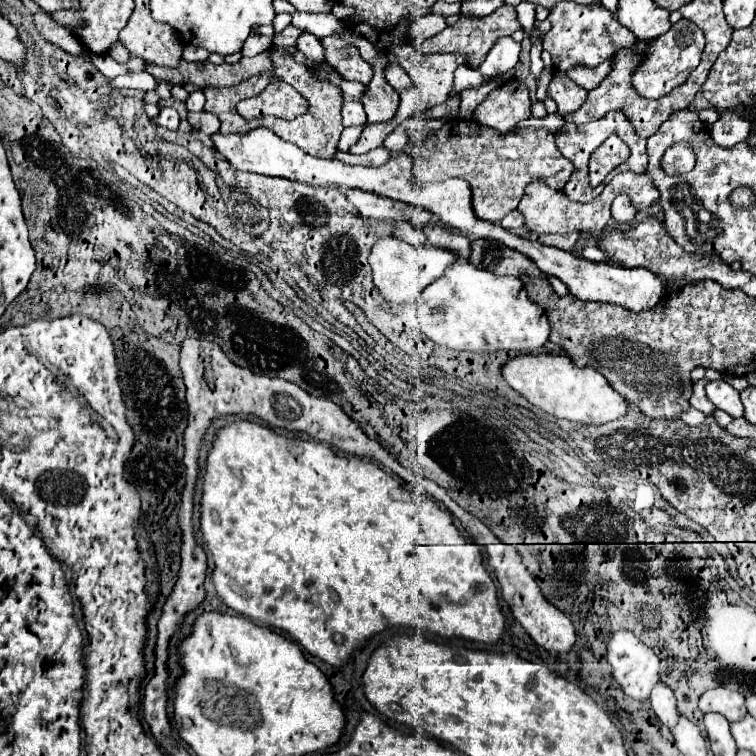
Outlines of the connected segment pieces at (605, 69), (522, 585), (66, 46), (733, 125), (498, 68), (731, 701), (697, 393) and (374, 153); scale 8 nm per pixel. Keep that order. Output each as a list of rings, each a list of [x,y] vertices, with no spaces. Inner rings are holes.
[[[604,61],[604,63],[600,63],[596,69],[570,69],[568,75],[570,75],[578,85],[582,85],[584,89],[590,91],[590,89],[598,87],[598,85],[604,81],[604,77],[610,75],[610,71],[612,71],[612,61]]]
[[[490,545],[488,547],[488,563],[496,573],[496,579],[500,583],[502,589],[502,597],[504,601],[510,605],[512,615],[516,617],[516,621],[528,631],[528,635],[532,637],[532,641],[546,649],[546,651],[556,651],[556,653],[568,653],[576,641],[576,633],[574,633],[574,625],[572,621],[568,621],[568,617],[558,611],[552,603],[548,603],[542,593],[536,587],[536,581],[530,577],[528,569],[524,567],[516,545]]]
[[[38,11],[34,15],[34,23],[36,23],[36,29],[42,33],[42,37],[58,47],[62,47],[66,53],[70,55],[82,55],[82,57],[88,57],[88,51],[80,45],[80,41],[76,41],[76,37],[64,29],[60,23],[56,23],[48,13],[44,11]]]
[[[736,111],[720,113],[720,119],[712,125],[710,135],[720,147],[734,147],[736,143],[744,141],[752,133],[752,123],[738,115]]]
[[[500,37],[490,49],[486,61],[480,65],[480,73],[492,77],[510,71],[518,63],[520,49],[520,43],[516,43],[512,37]]]
[[[716,687],[716,689],[710,689],[706,691],[700,701],[698,701],[698,707],[702,713],[708,713],[708,711],[714,711],[714,713],[720,713],[724,715],[730,723],[732,721],[740,721],[744,715],[746,715],[746,709],[744,709],[744,697],[736,691],[730,691],[726,687]]]
[[[698,381],[694,383],[694,389],[692,389],[692,397],[690,397],[690,405],[698,411],[702,411],[704,415],[710,415],[712,413],[712,403],[708,401],[706,393],[704,393],[704,385],[706,381]]]
[[[376,147],[368,153],[362,155],[352,155],[352,153],[336,153],[336,157],[340,157],[340,161],[344,163],[352,163],[352,165],[364,165],[364,167],[380,167],[384,163],[390,161],[390,151],[386,147]]]

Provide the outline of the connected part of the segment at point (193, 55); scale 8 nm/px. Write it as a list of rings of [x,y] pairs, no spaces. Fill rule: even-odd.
[[[186,45],[184,51],[182,51],[182,59],[184,61],[204,61],[208,59],[208,51],[202,49],[202,47],[196,47],[196,45]]]

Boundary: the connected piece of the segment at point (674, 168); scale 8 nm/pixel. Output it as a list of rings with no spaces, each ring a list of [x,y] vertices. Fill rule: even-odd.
[[[676,143],[666,149],[660,167],[666,175],[678,175],[678,173],[688,173],[696,165],[696,155],[688,147],[688,143]]]

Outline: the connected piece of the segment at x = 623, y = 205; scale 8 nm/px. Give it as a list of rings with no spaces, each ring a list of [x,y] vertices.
[[[628,195],[616,197],[616,201],[612,203],[612,219],[618,225],[628,225],[634,221],[634,217],[636,217],[636,209],[634,209],[632,201],[628,199]]]

